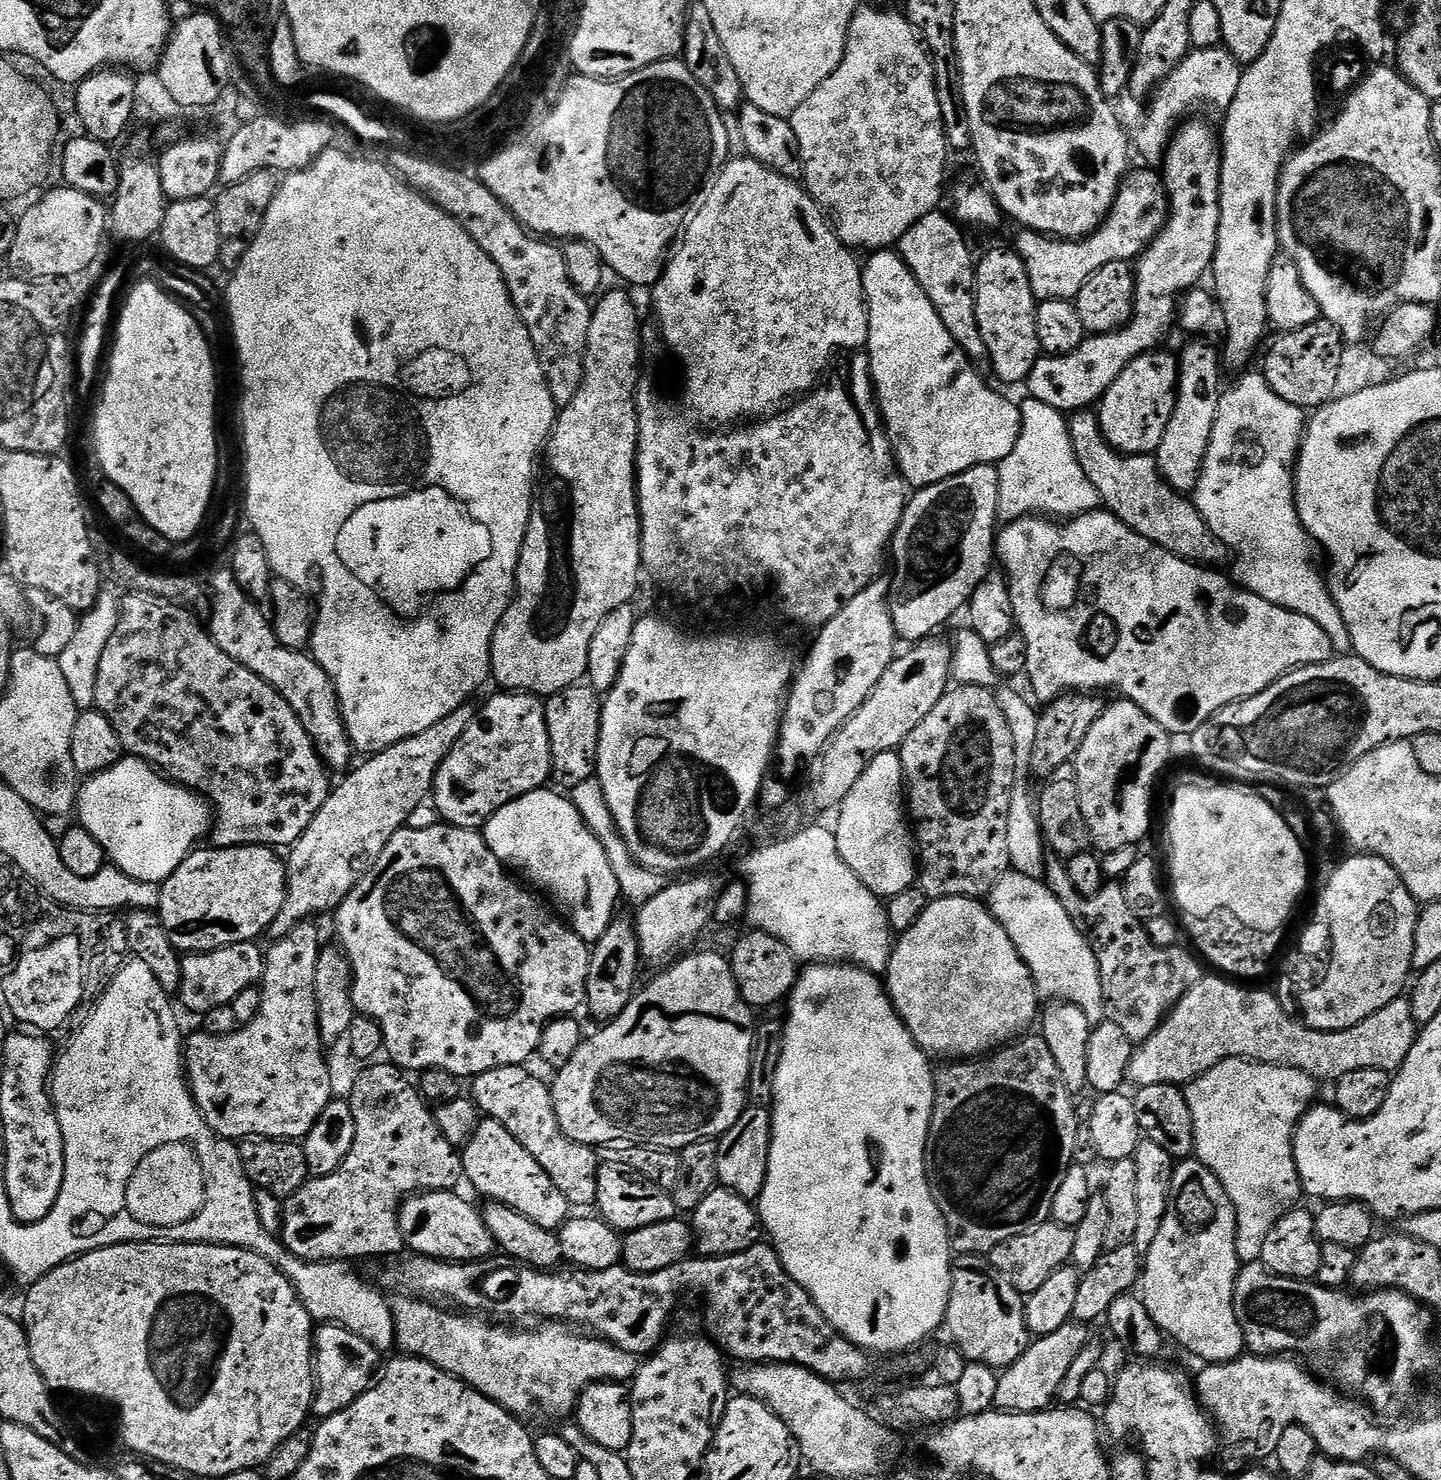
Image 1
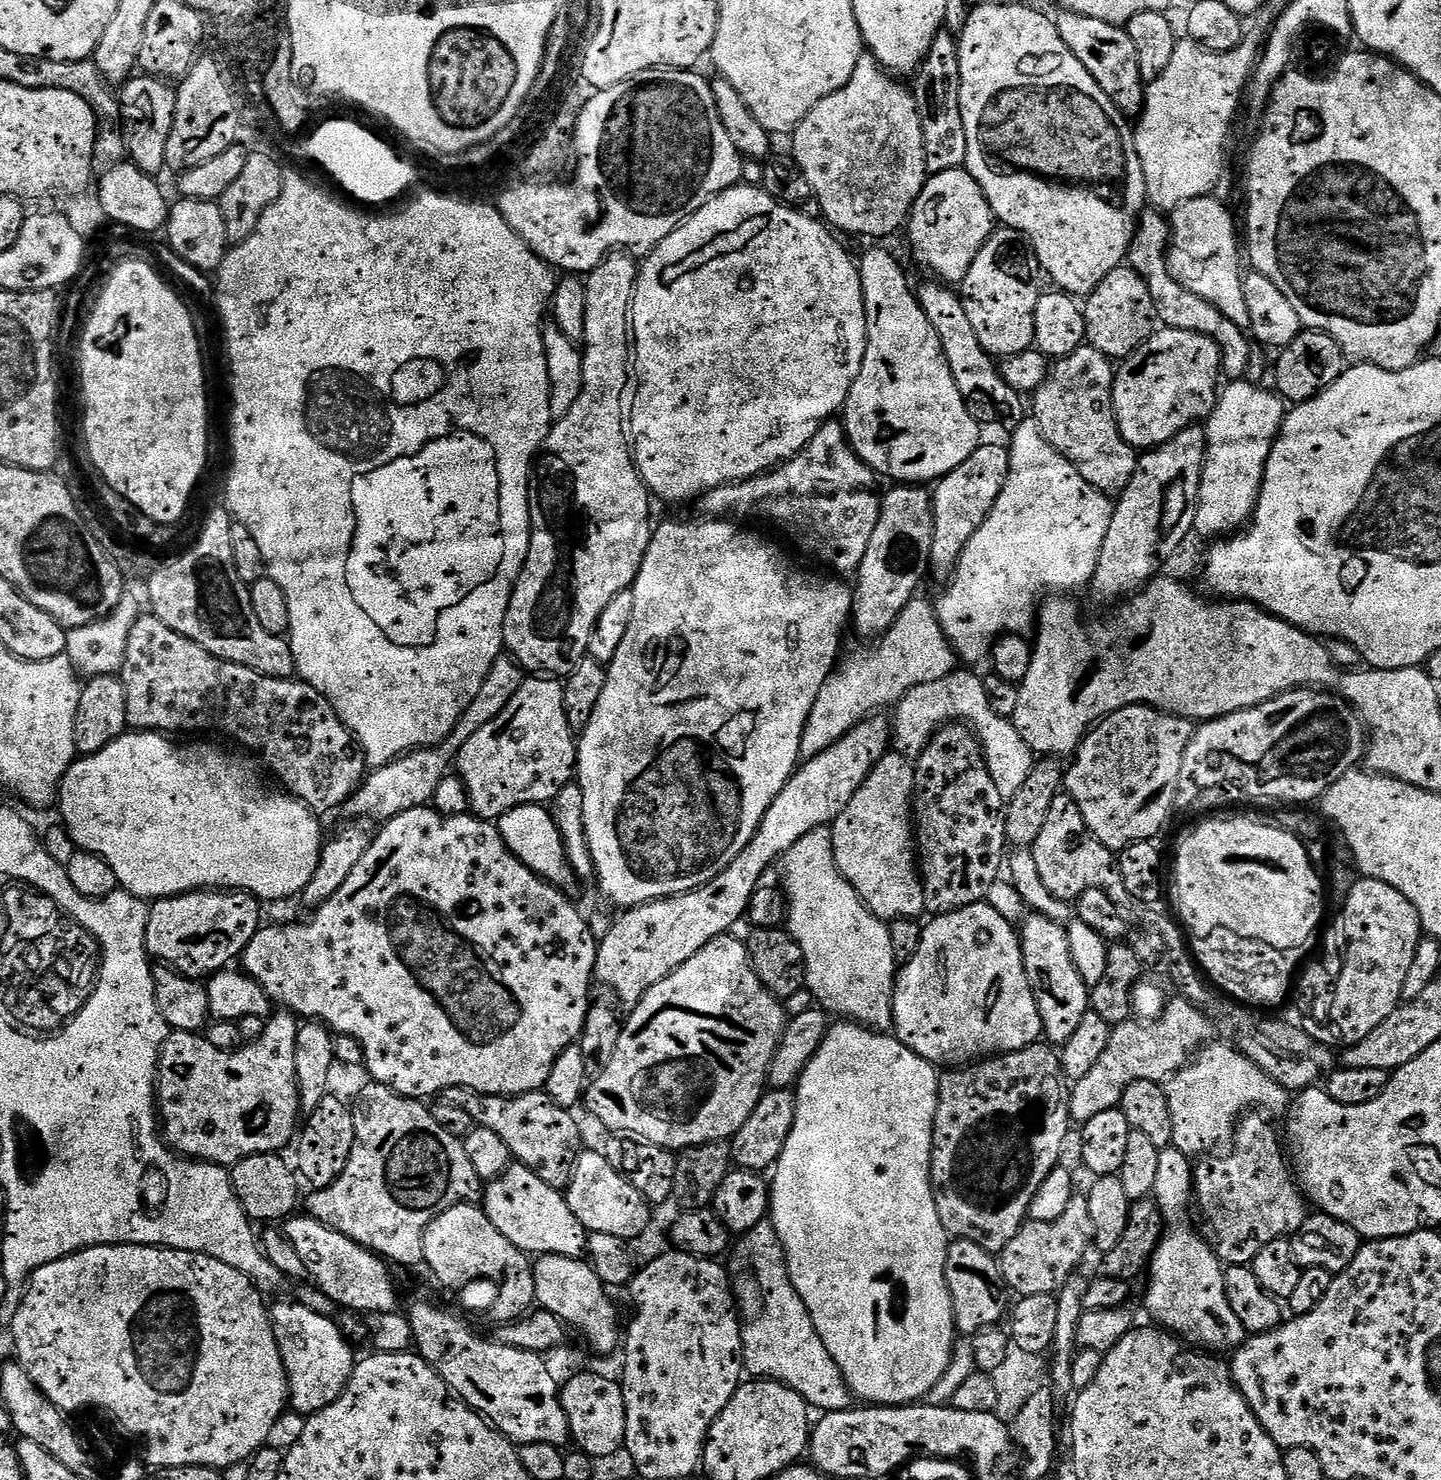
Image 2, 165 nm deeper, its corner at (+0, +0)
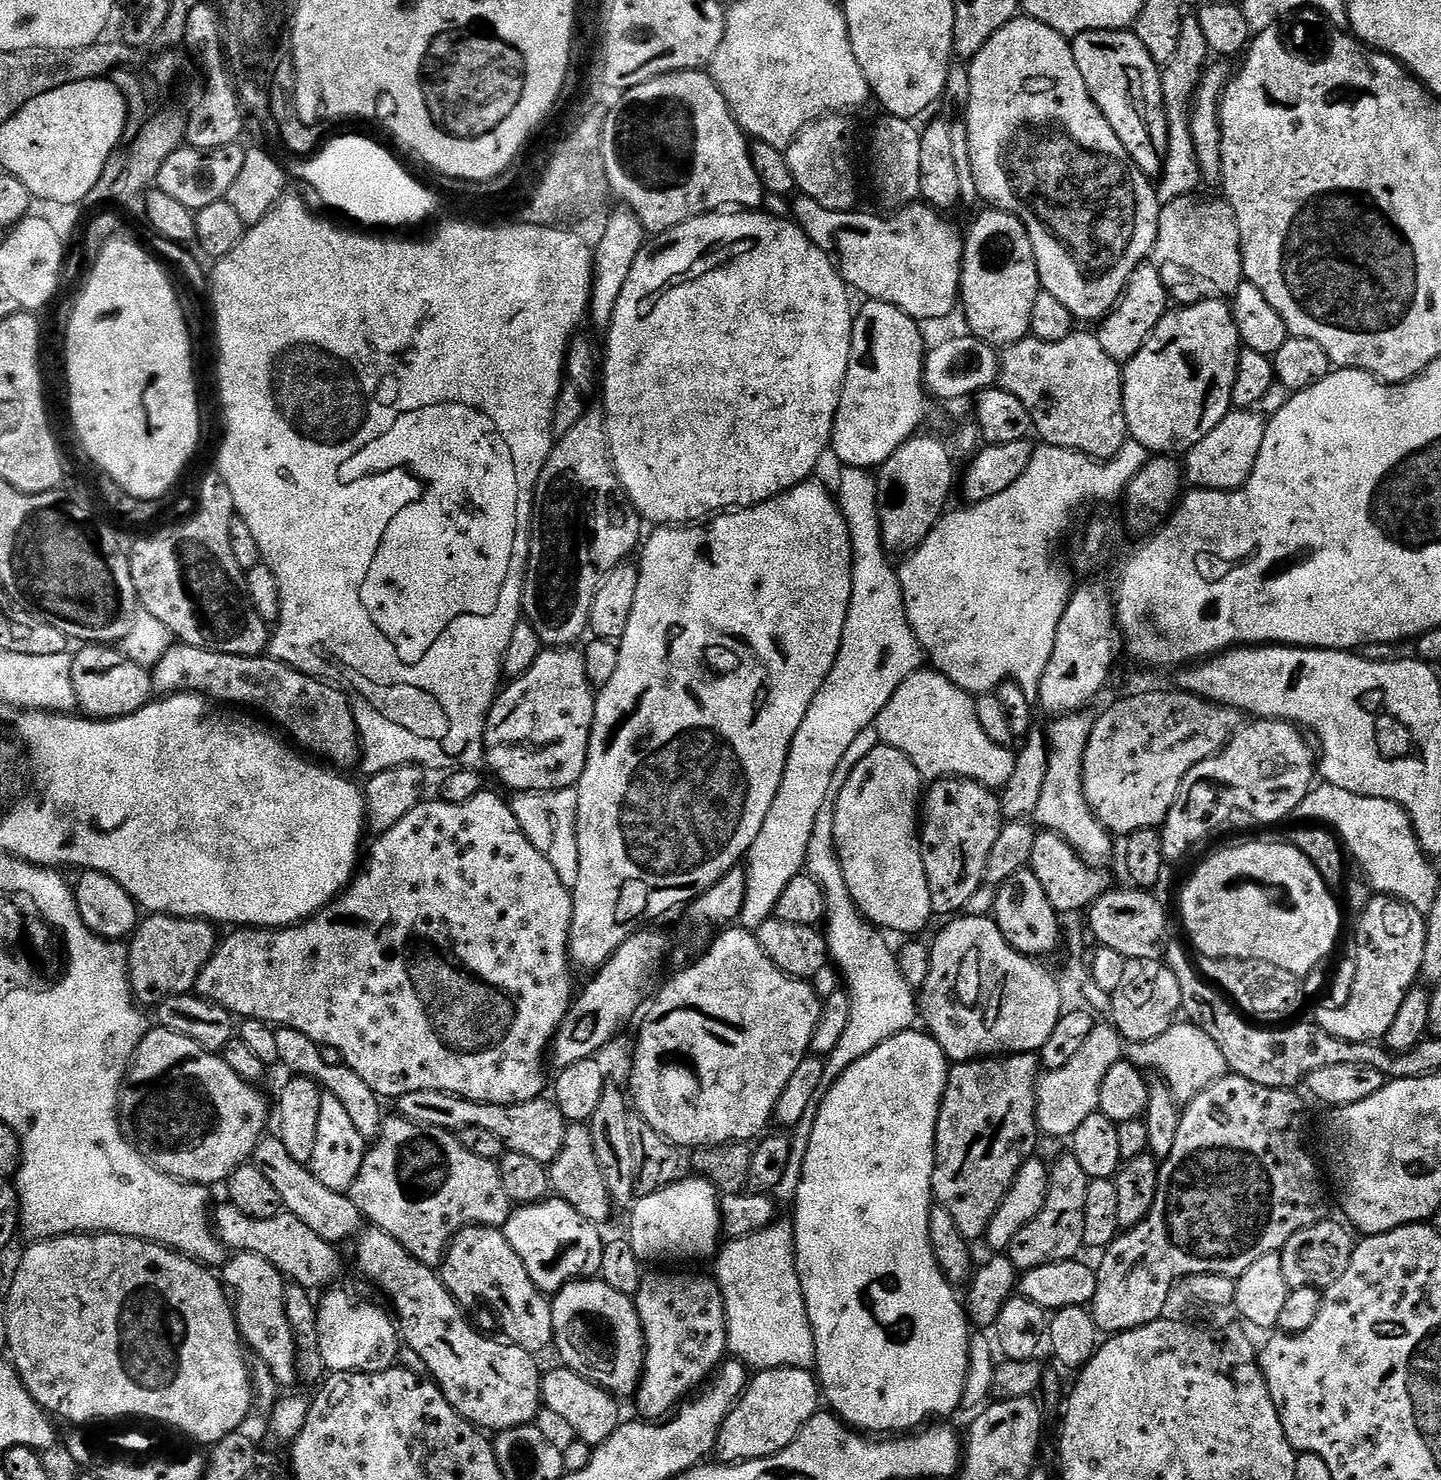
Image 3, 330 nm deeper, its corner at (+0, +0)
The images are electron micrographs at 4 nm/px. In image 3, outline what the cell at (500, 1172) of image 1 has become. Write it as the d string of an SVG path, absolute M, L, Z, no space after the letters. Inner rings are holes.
M545 1198L538 1204L522 1204L513 1207L510 1218L503 1226L503 1234L506 1242L514 1246L514 1254L522 1258L522 1266L526 1266L526 1274L545 1294L561 1292L567 1284L573 1284L576 1280L592 1278L597 1275L602 1266L602 1250L604 1249L605 1237L600 1237L601 1229L591 1224L574 1206L559 1198Z

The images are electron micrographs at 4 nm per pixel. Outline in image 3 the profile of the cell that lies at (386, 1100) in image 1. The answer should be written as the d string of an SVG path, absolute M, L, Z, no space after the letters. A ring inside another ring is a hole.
M392 1114L381 1123L379 1136L364 1153L362 1170L358 1170L350 1195L371 1227L386 1230L390 1238L398 1238L414 1259L433 1270L444 1263L448 1245L463 1228L503 1229L514 1207L502 1187L500 1169L493 1161L474 1158L474 1154L462 1146L459 1135L441 1128L423 1128L399 1114Z

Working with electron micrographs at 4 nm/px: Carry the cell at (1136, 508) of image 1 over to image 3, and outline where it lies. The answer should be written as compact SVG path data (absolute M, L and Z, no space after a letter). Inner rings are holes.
M1073 331L1062 342L1042 342L1035 338L1019 340L1003 349L1000 358L999 387L1016 396L1032 419L1035 435L1040 435L1050 448L1065 448L1081 452L1091 460L1109 460L1129 439L1124 417L1124 378L1121 365L1106 350L1102 350L1099 335Z

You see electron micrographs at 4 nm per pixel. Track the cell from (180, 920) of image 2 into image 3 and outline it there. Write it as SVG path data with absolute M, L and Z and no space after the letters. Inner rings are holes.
M148 914L136 925L130 937L128 949L128 981L132 983L132 995L137 1005L159 1006L168 996L187 996L195 989L200 971L216 953L218 943L217 929L207 920L194 920L183 916Z

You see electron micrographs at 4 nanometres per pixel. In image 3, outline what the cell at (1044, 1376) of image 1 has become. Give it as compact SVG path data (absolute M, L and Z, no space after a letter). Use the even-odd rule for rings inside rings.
M1225 1074L1221 1080L1213 1080L1210 1086L1206 1086L1206 1090L1202 1090L1194 1099L1187 1101L1186 1107L1180 1113L1178 1138L1174 1138L1174 1150L1170 1150L1168 1157L1160 1164L1160 1181L1150 1214L1138 1226L1121 1231L1116 1239L1103 1249L1101 1256L1104 1257L1096 1268L1098 1290L1090 1305L1092 1317L1096 1319L1101 1333L1128 1332L1132 1328L1141 1328L1161 1319L1165 1315L1164 1303L1168 1300L1168 1291L1171 1290L1175 1280L1177 1283L1183 1281L1184 1277L1194 1274L1238 1277L1246 1270L1250 1270L1250 1266L1254 1266L1258 1258L1271 1252L1279 1252L1286 1246L1286 1242L1290 1242L1290 1238L1294 1238L1294 1234L1298 1234L1298 1230L1306 1230L1325 1219L1327 1212L1324 1211L1328 1208L1328 1200L1324 1197L1325 1177L1322 1175L1321 1165L1319 1168L1315 1158L1304 1149L1304 1104L1295 1096L1296 1094L1287 1088L1258 1086L1258 1082L1250 1082L1250 1078Z

